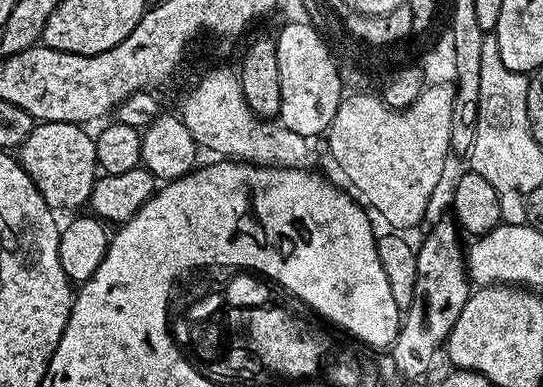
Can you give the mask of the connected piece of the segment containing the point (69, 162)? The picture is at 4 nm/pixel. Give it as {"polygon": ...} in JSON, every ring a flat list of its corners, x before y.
{"polygon":[[42,122,36,123,34,130,29,134,29,138,25,138,25,142,20,144,17,149,17,159,20,164,23,165,24,170,29,174,31,183,37,186,37,190,41,194,41,198,45,198,45,202,51,207,56,213,62,214,62,212,74,213,76,210,74,208,79,208,88,203,91,198,91,191,95,185,97,179,97,169,99,168,99,163,97,162,97,150,95,149,95,136,92,133,87,133,88,129,86,127,80,126,78,124,70,124,69,122,49,122,44,124]]}

